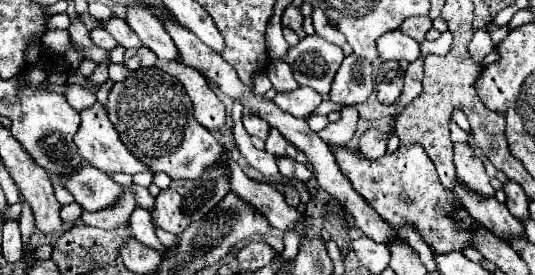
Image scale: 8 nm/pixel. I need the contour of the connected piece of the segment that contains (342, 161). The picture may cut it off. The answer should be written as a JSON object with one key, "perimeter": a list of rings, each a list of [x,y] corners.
{"perimeter":[[[332,145],[330,149],[336,157],[340,171],[352,183],[356,193],[360,193],[390,225],[412,227],[420,233],[428,247],[440,255],[474,247],[474,233],[458,229],[456,221],[452,219],[460,201],[456,199],[454,191],[446,191],[446,187],[442,187],[436,167],[422,149],[422,145],[400,145],[394,153],[386,153],[384,157],[374,161],[364,159],[360,151],[352,151],[348,147]]]}

